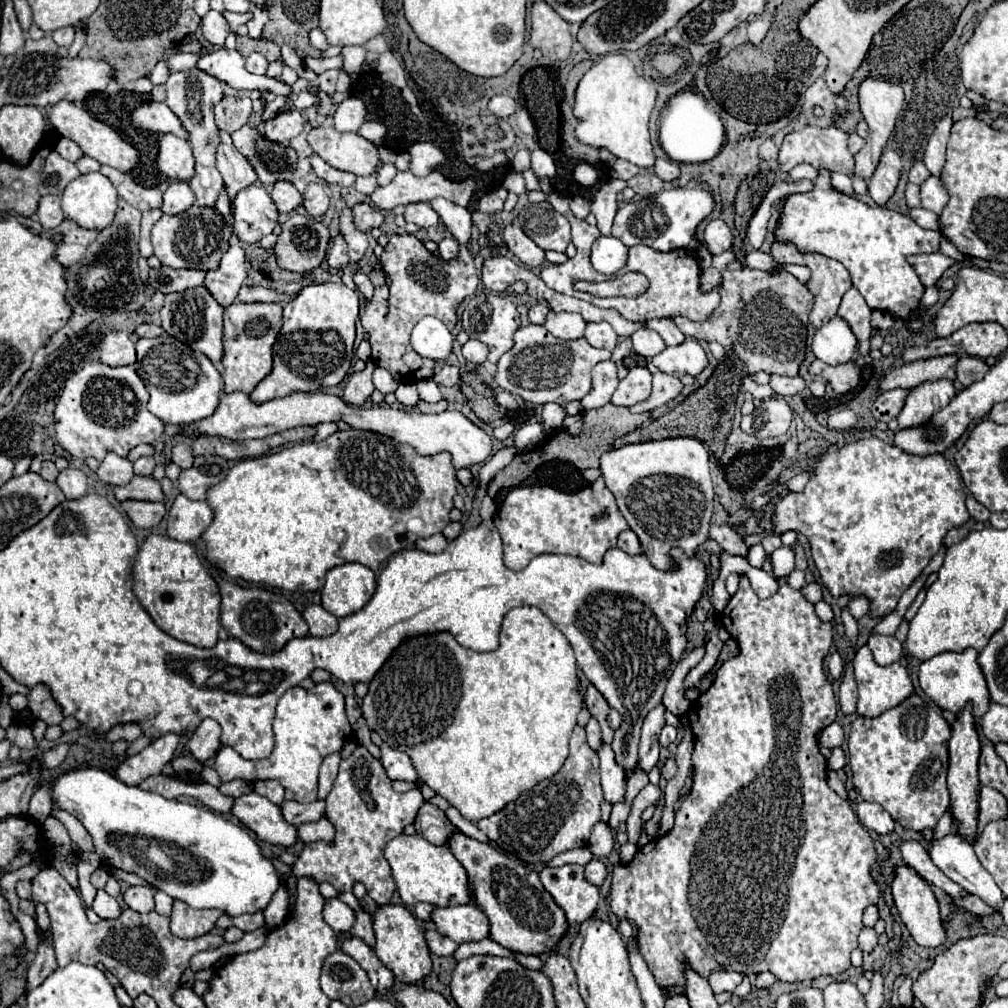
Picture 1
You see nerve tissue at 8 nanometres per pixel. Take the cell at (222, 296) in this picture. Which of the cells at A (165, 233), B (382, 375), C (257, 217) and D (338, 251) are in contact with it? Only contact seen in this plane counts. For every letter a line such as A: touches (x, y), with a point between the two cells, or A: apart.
A: touches (223, 254)
B: apart
C: touches (237, 236)
D: apart

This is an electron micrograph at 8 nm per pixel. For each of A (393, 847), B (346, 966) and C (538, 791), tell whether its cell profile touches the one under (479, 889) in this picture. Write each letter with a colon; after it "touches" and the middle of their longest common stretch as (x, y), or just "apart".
A: touches (464, 870)
B: apart
C: touches (513, 857)

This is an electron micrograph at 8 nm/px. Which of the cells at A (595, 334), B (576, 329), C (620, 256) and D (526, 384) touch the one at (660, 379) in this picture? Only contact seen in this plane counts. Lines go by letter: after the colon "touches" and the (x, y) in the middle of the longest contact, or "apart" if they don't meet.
A: apart
B: apart
C: apart
D: apart

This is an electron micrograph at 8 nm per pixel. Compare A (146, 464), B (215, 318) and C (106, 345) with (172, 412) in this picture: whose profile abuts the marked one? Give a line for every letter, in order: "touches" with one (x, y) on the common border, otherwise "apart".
A: apart
B: touches (191, 348)
C: touches (135, 353)

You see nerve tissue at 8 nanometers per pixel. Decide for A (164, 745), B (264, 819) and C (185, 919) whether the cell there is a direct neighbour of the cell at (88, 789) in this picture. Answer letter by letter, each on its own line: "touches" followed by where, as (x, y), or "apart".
A: touches (122, 781)
B: touches (249, 831)
C: touches (200, 907)

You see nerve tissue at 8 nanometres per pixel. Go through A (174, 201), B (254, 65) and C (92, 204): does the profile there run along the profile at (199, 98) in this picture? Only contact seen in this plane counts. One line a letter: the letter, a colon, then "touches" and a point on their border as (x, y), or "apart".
A: touches (192, 192)
B: apart
C: apart

